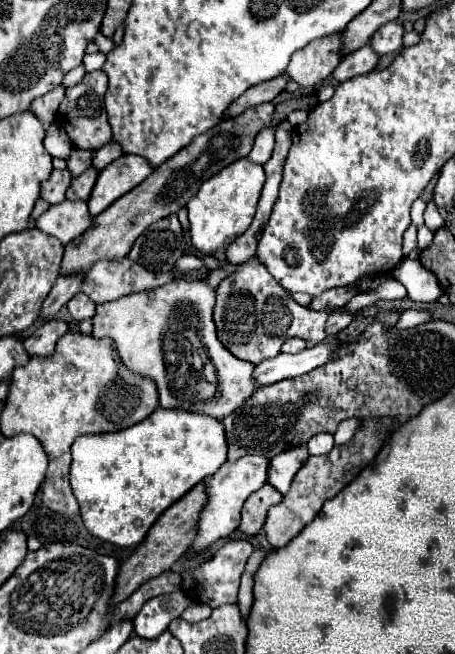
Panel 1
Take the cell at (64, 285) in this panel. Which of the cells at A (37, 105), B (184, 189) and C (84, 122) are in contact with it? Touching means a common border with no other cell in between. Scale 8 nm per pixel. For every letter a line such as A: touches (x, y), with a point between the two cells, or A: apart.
A: apart
B: touches (72, 273)
C: apart

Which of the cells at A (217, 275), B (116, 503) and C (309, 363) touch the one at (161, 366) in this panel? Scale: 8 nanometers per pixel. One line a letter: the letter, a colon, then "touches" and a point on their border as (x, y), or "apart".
A: touches (207, 284)
B: touches (190, 412)
C: touches (255, 378)

